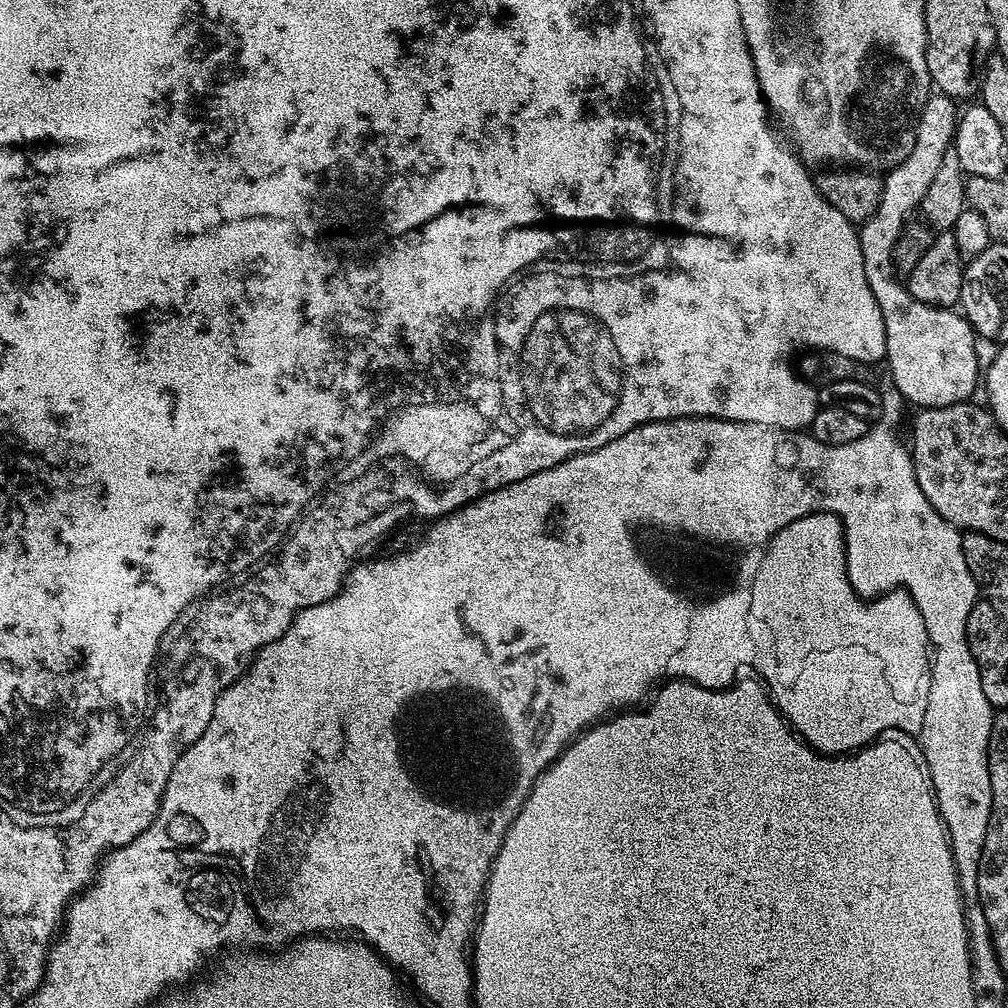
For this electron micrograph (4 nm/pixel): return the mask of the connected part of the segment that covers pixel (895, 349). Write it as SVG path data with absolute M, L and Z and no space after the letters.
M943 94L929 95L923 108L918 113L916 121L916 145L910 154L896 168L887 169L883 177L884 189L882 202L878 202L878 210L870 219L859 225L860 250L862 266L866 274L866 282L874 294L874 302L878 302L878 310L882 310L882 322L886 326L886 365L892 371L891 387L899 389L903 399L916 404L917 409L941 408L965 403L968 396L981 379L982 370L978 366L978 358L974 358L974 342L977 335L972 331L972 325L964 319L959 311L946 308L931 308L926 302L918 302L908 293L907 287L894 275L892 251L903 231L905 221L919 209L930 181L938 166L942 166L942 158L950 151L954 144L956 134L956 121L958 119L958 104L951 96Z

